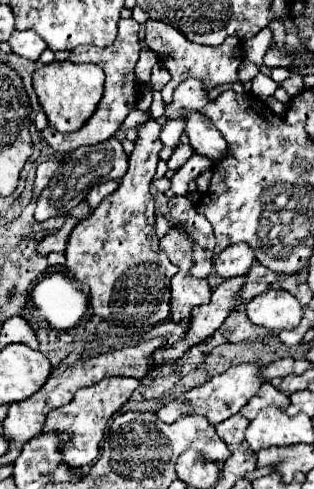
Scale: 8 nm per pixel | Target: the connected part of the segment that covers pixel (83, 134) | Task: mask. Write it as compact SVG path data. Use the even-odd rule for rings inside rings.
M120 20L118 22L118 36L114 40L112 46L108 48L96 48L96 46L78 46L70 52L70 62L72 63L94 63L106 74L106 82L104 82L104 96L94 112L94 116L76 132L70 134L60 134L58 130L54 130L52 126L48 126L46 130L40 132L40 136L58 152L58 154L66 154L66 152L74 152L80 146L94 146L98 142L106 142L106 138L112 138L118 128L122 126L124 118L128 116L130 110L136 108L138 104L138 94L140 94L140 80L134 74L136 62L138 62L138 54L140 54L140 44L138 44L138 22L136 20Z

